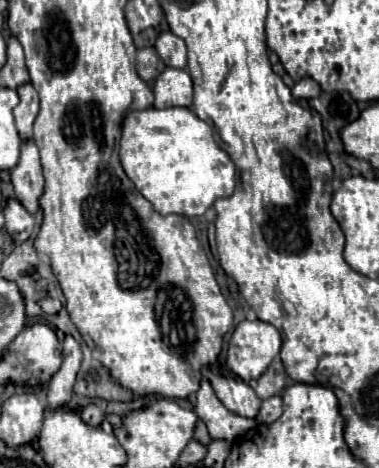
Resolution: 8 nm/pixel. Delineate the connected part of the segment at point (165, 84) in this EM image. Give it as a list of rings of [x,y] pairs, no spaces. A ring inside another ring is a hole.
[[[167,67],[153,85],[155,93],[155,107],[189,107],[193,103],[193,85],[191,77],[185,69]]]

